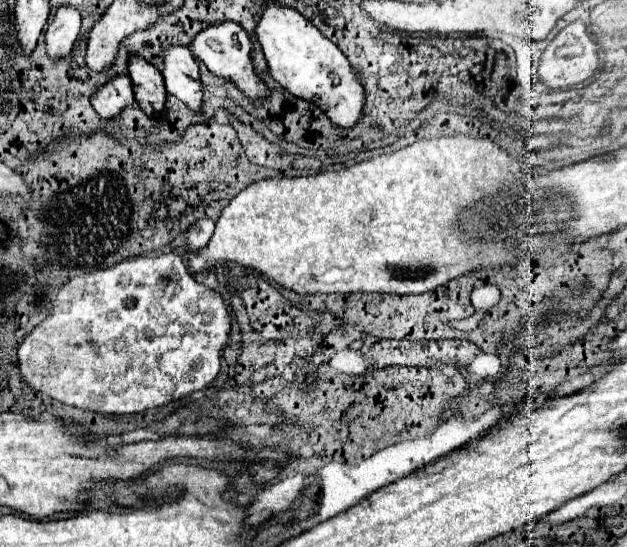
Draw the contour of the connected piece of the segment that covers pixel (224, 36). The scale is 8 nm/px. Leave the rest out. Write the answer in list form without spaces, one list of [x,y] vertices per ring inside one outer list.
[[[219,21],[211,23],[203,31],[199,31],[193,41],[189,43],[189,51],[205,63],[205,67],[219,77],[235,81],[235,85],[247,93],[249,99],[263,99],[267,97],[265,83],[257,77],[255,67],[251,63],[251,41],[249,35],[243,31],[243,27],[235,21]]]

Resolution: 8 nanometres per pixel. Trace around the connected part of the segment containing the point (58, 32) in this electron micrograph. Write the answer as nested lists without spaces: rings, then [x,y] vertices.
[[[61,5],[47,27],[45,43],[49,57],[65,57],[69,55],[77,35],[81,29],[81,13],[73,5]]]

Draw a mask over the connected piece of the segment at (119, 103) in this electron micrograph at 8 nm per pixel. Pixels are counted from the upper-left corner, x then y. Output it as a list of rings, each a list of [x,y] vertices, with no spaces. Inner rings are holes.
[[[117,75],[97,87],[97,91],[89,97],[93,109],[103,117],[103,119],[113,119],[119,115],[121,109],[131,105],[133,99],[133,89],[129,83],[127,75]]]

